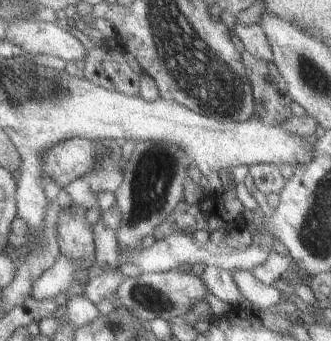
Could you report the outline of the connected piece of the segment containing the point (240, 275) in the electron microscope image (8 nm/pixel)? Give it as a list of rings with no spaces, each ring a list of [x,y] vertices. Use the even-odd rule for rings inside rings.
[[[233,269],[231,273],[239,294],[251,304],[251,309],[257,310],[260,314],[268,312],[286,298],[275,285],[260,283],[249,271]]]

